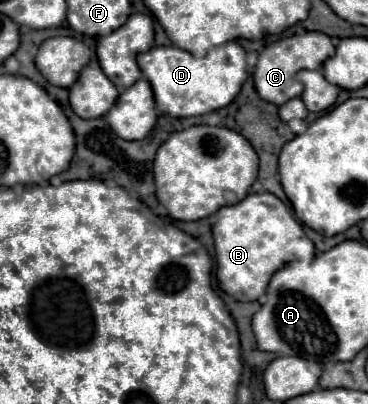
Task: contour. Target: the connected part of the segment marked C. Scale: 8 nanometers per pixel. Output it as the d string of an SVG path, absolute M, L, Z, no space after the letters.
M313 31L303 33L303 35L285 37L277 43L267 45L261 51L255 71L253 71L253 81L255 81L255 89L257 89L259 97L273 105L283 105L285 101L299 97L303 93L303 85L297 79L297 73L301 69L321 69L325 59L333 57L333 53L335 53L335 47L333 47L331 39L325 33L313 33Z

